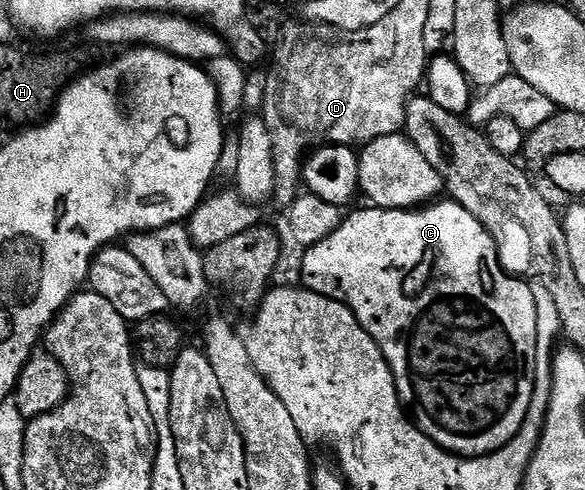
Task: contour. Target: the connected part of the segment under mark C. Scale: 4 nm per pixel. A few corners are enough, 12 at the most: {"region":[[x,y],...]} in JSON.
{"region":[[457,201],[303,250],[436,445],[525,428],[529,282]]}

